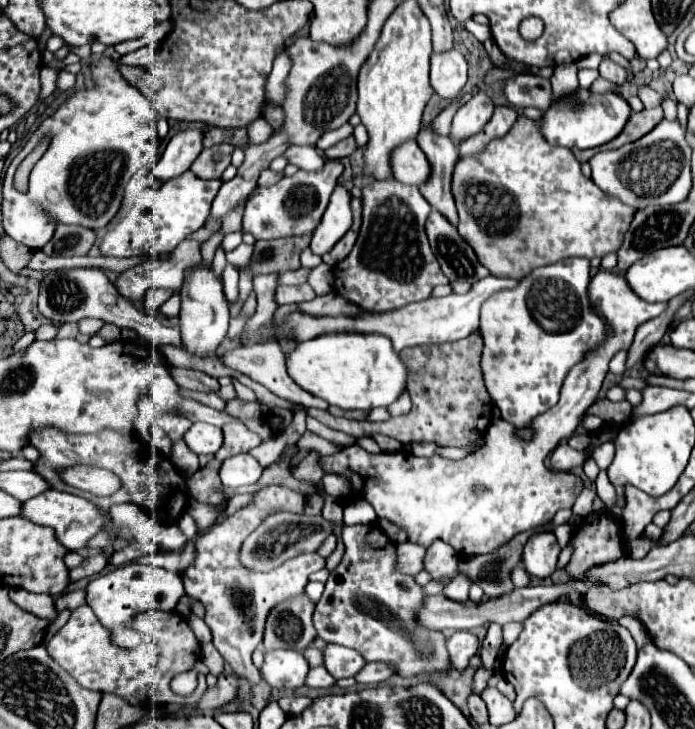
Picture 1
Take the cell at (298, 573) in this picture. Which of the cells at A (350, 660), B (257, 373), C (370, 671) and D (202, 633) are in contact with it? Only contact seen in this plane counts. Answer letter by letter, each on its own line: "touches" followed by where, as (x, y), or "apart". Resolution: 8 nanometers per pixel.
A: apart
B: apart
C: apart
D: touches (209, 629)

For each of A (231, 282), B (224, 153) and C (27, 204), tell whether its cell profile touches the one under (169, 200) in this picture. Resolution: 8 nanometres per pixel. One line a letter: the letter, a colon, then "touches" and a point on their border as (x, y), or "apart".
A: apart
B: touches (203, 178)
C: touches (136, 192)

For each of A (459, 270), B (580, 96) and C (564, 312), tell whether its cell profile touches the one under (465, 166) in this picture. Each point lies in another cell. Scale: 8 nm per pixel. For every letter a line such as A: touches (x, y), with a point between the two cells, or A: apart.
A: touches (473, 250)
B: touches (548, 141)
C: touches (553, 264)

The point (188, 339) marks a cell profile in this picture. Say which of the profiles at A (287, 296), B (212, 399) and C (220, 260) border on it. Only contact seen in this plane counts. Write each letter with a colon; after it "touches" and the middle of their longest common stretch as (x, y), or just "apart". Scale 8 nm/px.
A: apart
B: apart
C: touches (214, 274)

